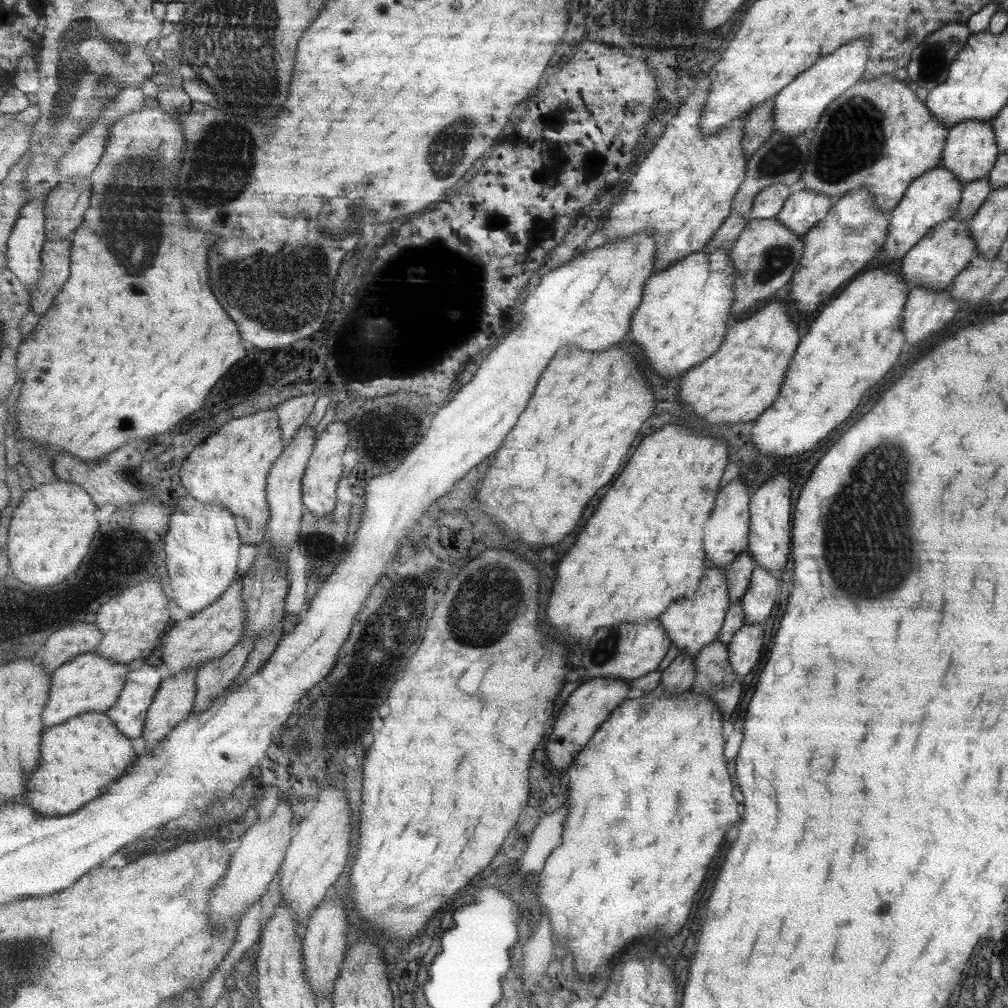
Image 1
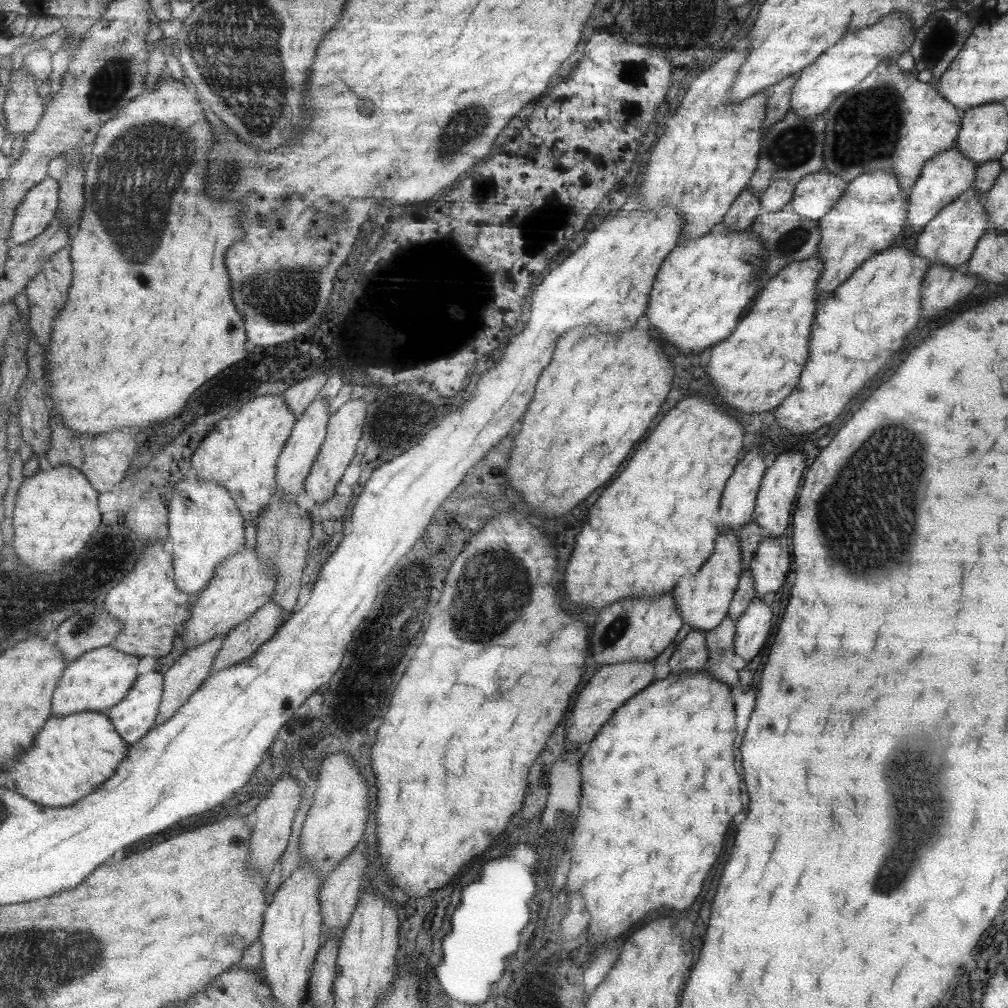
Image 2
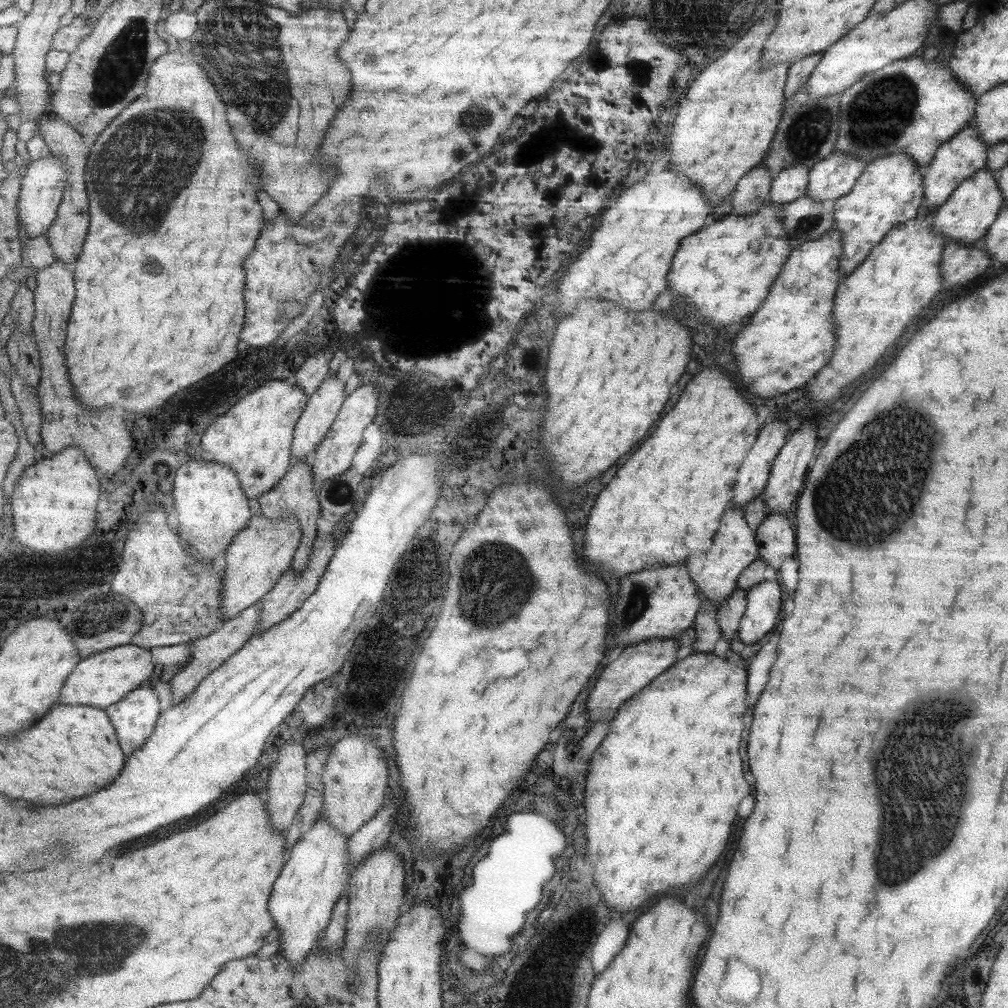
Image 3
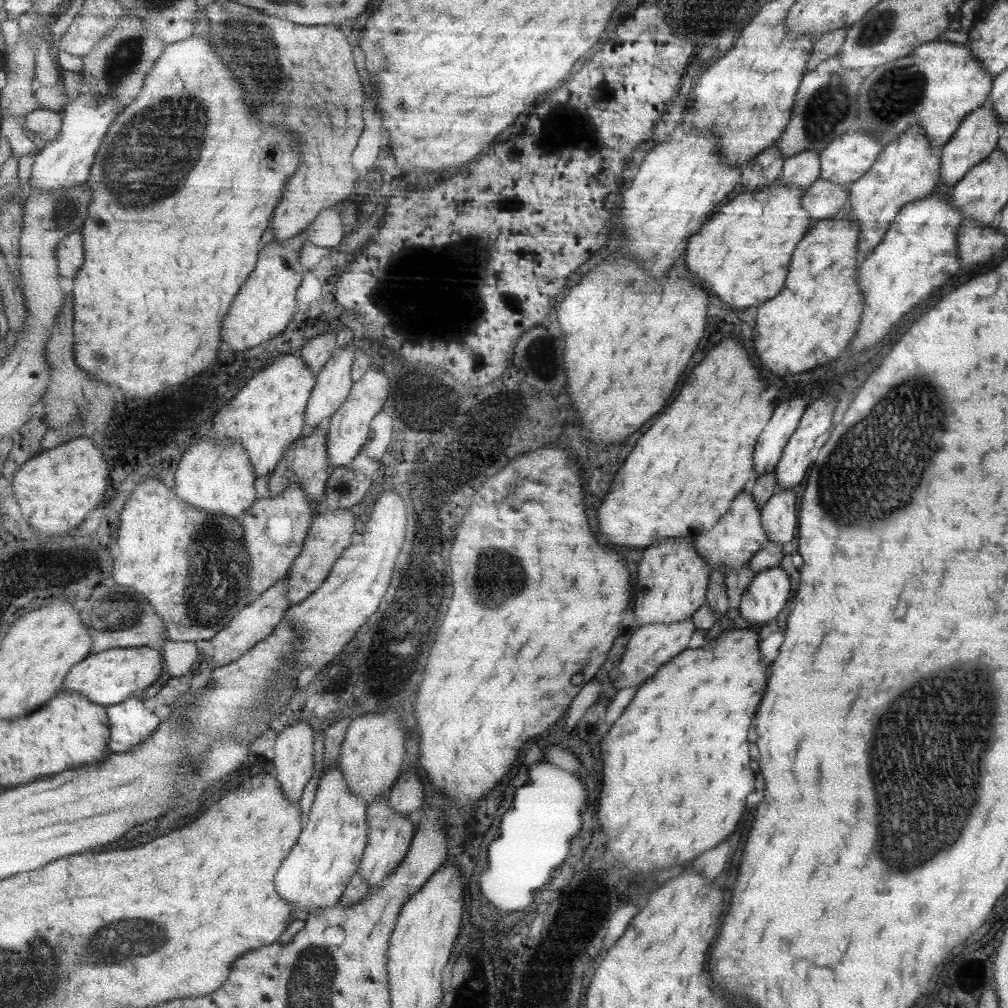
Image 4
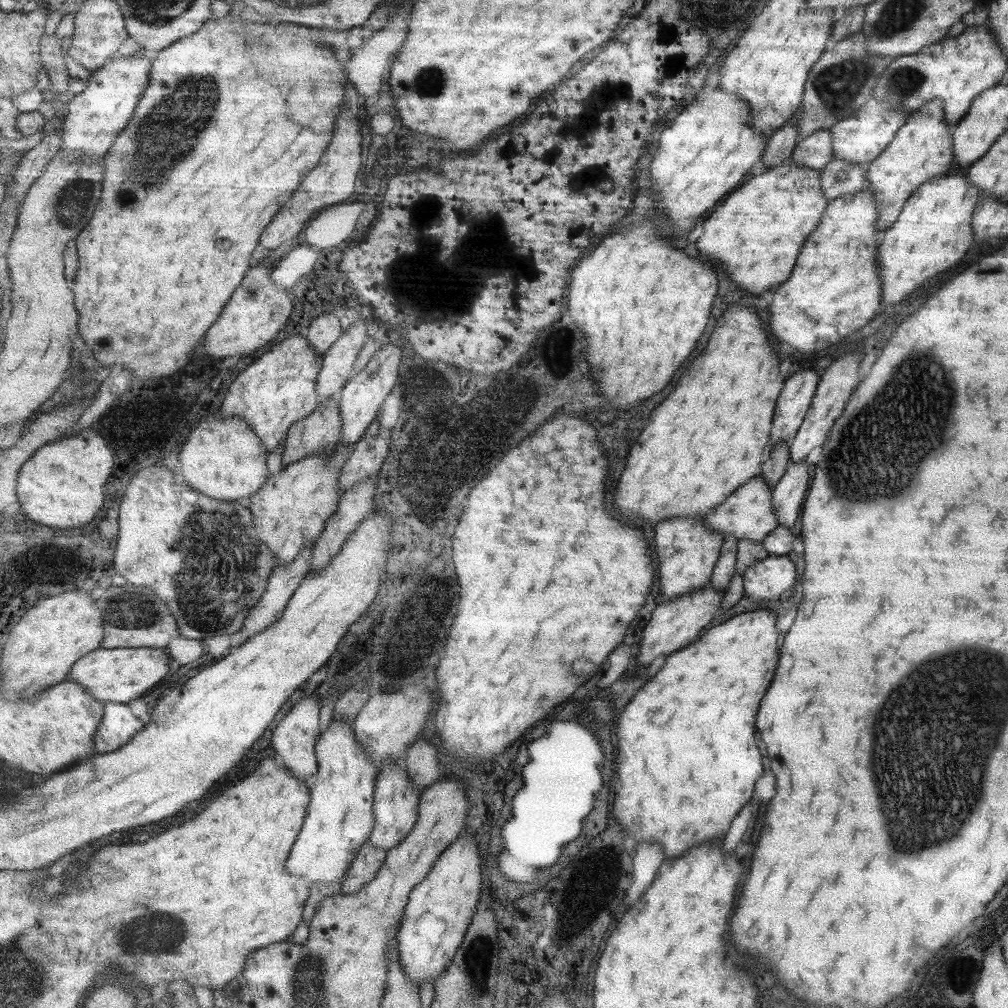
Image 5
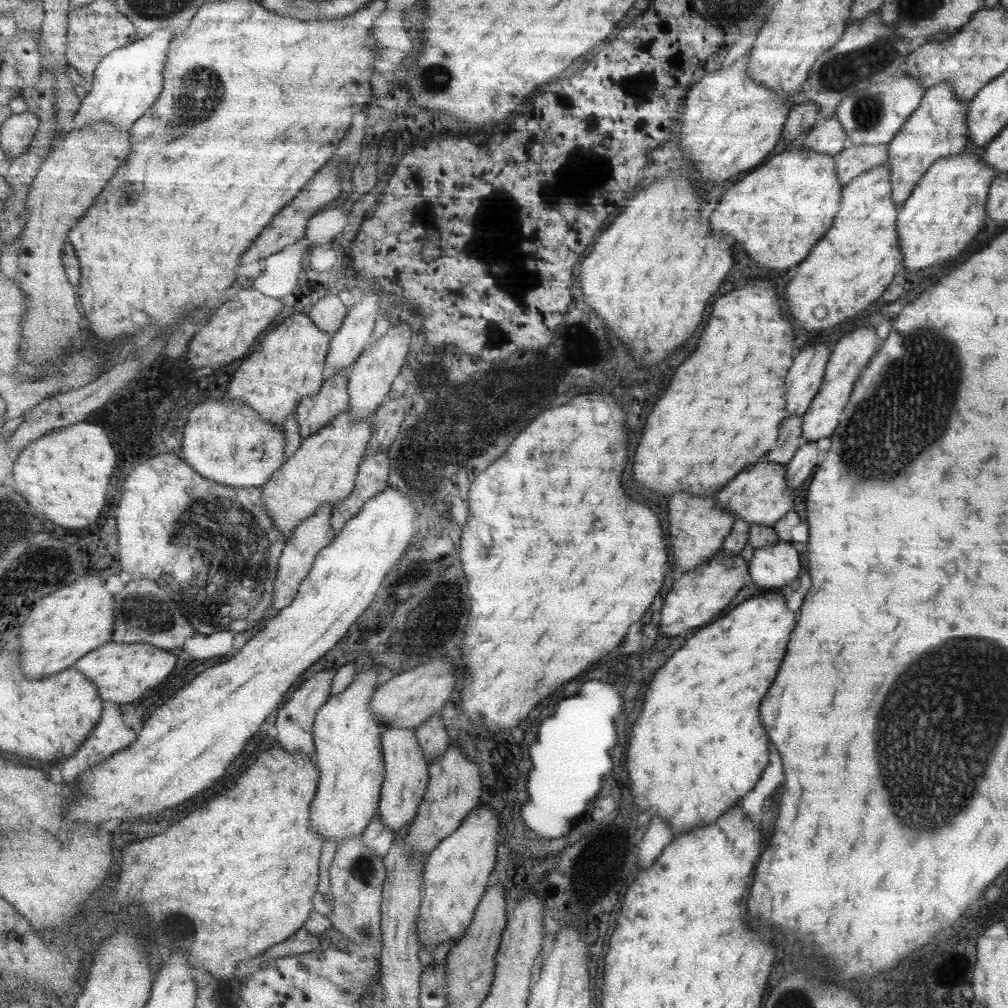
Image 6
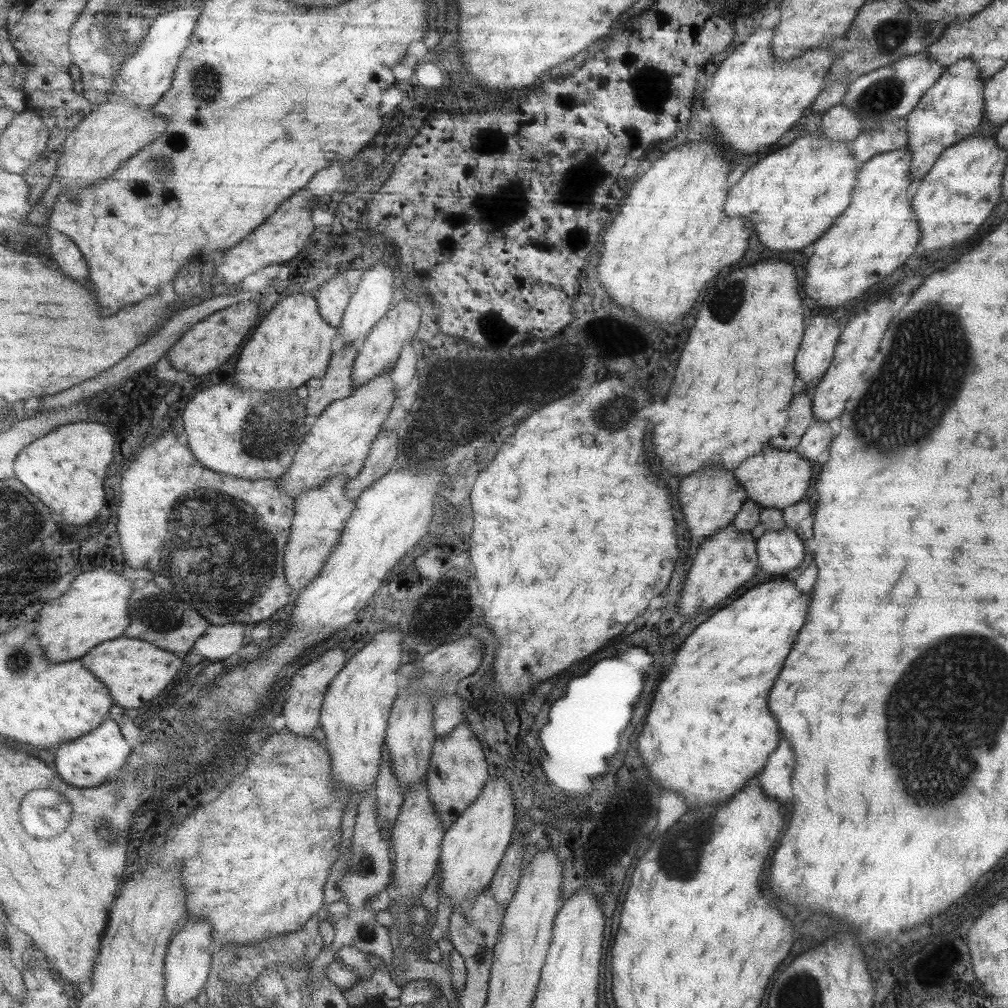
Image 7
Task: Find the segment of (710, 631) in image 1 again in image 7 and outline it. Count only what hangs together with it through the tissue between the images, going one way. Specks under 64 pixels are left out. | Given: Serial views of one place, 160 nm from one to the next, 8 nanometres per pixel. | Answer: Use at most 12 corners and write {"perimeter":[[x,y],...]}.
{"perimeter":[[765,446],[732,470],[747,500],[803,499],[811,462]]}

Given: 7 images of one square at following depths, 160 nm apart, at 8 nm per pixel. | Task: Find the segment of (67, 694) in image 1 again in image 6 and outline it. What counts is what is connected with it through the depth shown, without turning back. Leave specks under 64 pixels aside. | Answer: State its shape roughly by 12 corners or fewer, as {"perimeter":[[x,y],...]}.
{"perimeter":[[145,642],[101,646],[77,661],[108,704],[129,708],[177,656]]}

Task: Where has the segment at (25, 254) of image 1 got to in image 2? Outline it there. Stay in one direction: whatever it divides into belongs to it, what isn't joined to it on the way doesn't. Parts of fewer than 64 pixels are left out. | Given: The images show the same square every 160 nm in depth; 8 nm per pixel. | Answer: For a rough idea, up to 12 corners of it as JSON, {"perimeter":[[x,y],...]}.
{"perimeter":[[47,176],[16,210],[12,237],[25,244],[56,220],[60,182]]}

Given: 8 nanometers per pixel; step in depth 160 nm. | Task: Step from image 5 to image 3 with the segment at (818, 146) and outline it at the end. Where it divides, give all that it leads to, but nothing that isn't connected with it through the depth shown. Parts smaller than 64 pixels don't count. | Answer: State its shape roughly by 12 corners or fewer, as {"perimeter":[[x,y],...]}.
{"perimeter":[[789,165],[771,181],[769,202],[806,194],[809,168]]}

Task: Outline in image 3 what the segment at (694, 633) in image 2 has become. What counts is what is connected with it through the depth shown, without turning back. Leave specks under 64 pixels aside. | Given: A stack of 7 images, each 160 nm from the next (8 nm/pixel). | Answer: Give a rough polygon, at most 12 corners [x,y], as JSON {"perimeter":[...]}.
{"perimeter":[[703,602],[693,623],[692,653],[713,652],[721,635],[714,604]]}

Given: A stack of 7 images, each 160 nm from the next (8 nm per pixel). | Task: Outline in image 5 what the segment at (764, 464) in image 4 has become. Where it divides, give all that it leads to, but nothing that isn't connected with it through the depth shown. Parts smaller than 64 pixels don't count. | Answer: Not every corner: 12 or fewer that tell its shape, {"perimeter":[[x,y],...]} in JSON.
{"perimeter":[[803,368],[785,380],[773,444],[790,442],[812,404],[817,378]]}

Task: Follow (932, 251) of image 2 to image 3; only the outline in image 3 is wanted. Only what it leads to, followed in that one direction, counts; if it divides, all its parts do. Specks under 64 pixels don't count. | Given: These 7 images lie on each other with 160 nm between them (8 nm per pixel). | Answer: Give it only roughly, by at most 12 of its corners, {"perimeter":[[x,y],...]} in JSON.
{"perimeter":[[976,170],[932,212],[946,242],[978,244],[1004,204],[997,173]]}

